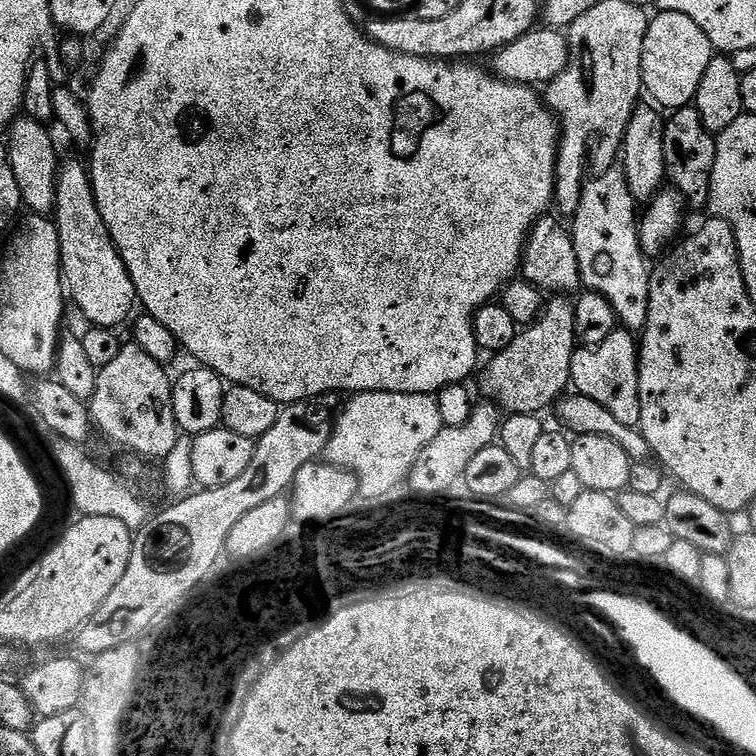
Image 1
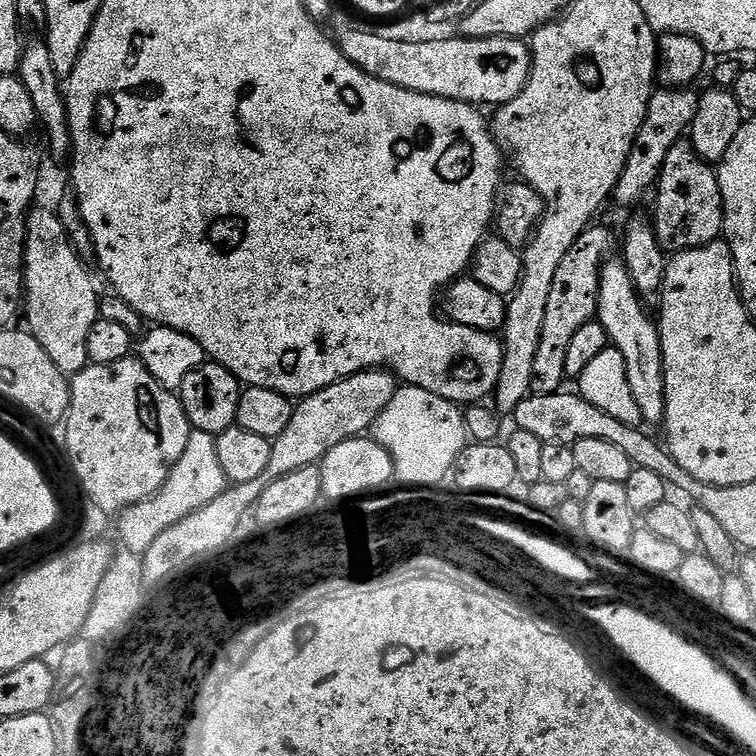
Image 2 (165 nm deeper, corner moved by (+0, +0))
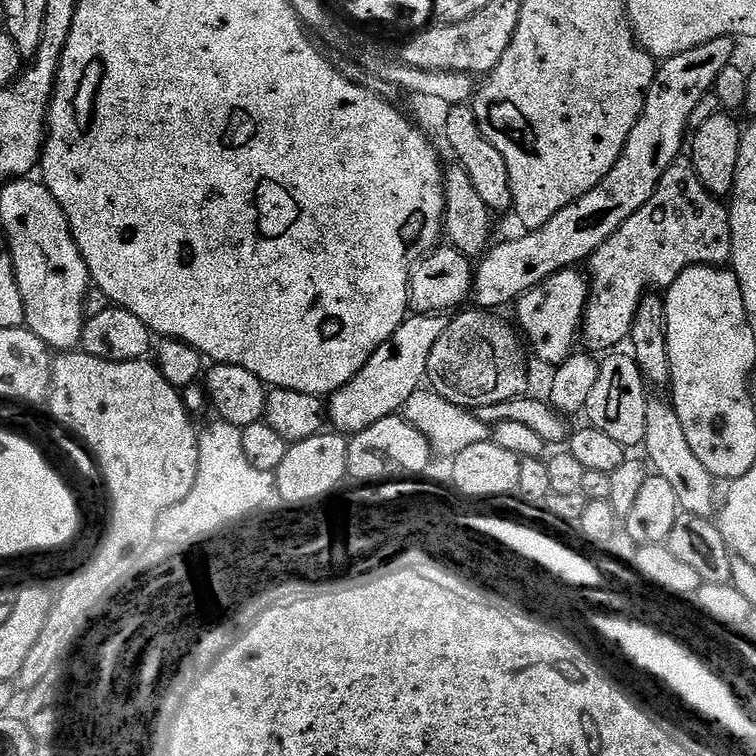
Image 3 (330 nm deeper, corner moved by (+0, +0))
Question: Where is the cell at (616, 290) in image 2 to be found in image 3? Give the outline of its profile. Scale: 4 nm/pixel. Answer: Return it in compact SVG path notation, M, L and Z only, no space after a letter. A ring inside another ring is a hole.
M649 399L646 406L646 434L642 448L643 451L648 451L646 460L654 469L655 475L670 482L674 494L678 494L681 509L687 515L707 517L713 515L712 503L716 500L717 485L710 470L706 470L706 466L702 466L702 461L695 456L694 450L690 450L690 442L686 442L686 434L682 431L682 422L678 419L676 407L667 399Z

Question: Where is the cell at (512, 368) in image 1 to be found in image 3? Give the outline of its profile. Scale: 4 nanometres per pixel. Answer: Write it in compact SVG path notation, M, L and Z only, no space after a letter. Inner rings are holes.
M681 158L672 163L670 170L662 174L662 182L658 182L658 190L654 190L654 198L638 210L594 254L586 261L586 275L590 281L588 305L584 311L582 325L582 340L589 344L587 347L608 348L604 350L616 350L620 343L627 341L632 335L634 326L634 314L642 302L644 296L653 290L667 290L682 274L682 270L693 268L696 264L715 264L724 266L732 258L732 235L730 234L730 218L727 207L711 192L702 186L698 174L694 170L691 159Z

